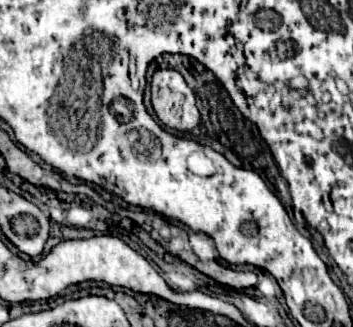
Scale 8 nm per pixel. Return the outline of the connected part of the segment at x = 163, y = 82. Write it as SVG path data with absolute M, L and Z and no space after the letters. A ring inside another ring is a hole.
M156 70L150 82L152 106L168 128L190 132L200 124L200 112L192 88L176 70Z

